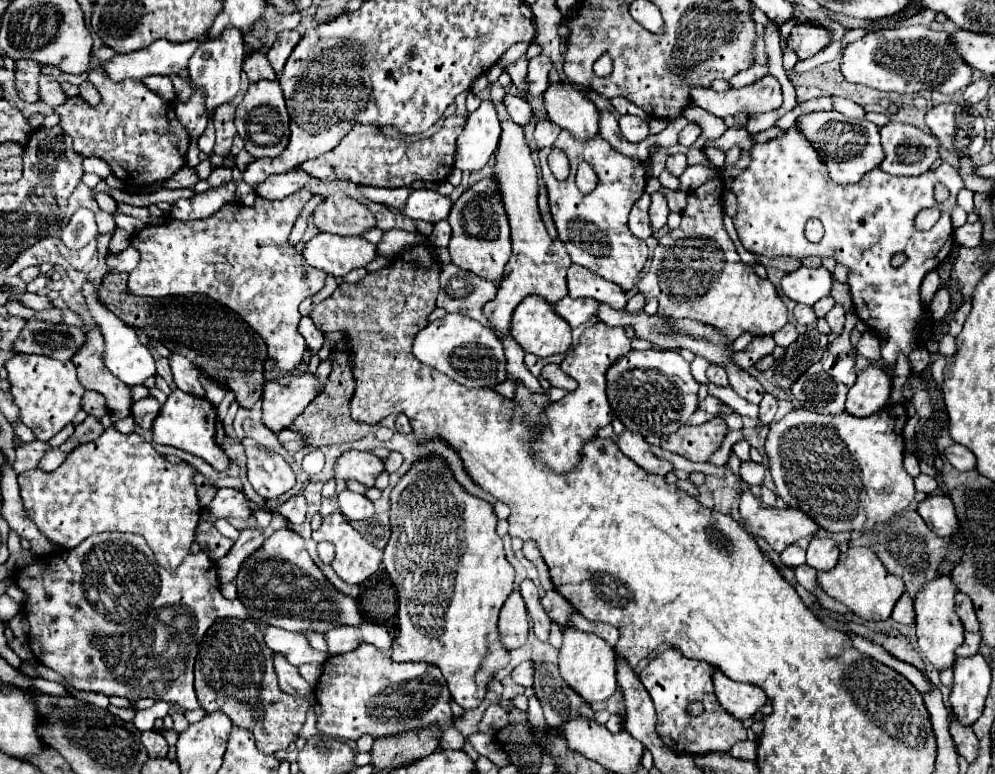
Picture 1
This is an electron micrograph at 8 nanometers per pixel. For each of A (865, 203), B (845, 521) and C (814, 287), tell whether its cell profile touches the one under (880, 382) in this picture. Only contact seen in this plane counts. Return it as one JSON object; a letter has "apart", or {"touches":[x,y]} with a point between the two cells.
{"A":{"touches":[884,368]},"B":{"touches":[866,416]},"C":"apart"}

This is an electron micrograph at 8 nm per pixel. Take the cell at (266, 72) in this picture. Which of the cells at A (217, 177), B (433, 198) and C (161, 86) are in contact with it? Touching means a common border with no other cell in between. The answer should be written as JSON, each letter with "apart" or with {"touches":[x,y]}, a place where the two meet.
{"A":"apart","B":"apart","C":"apart"}

